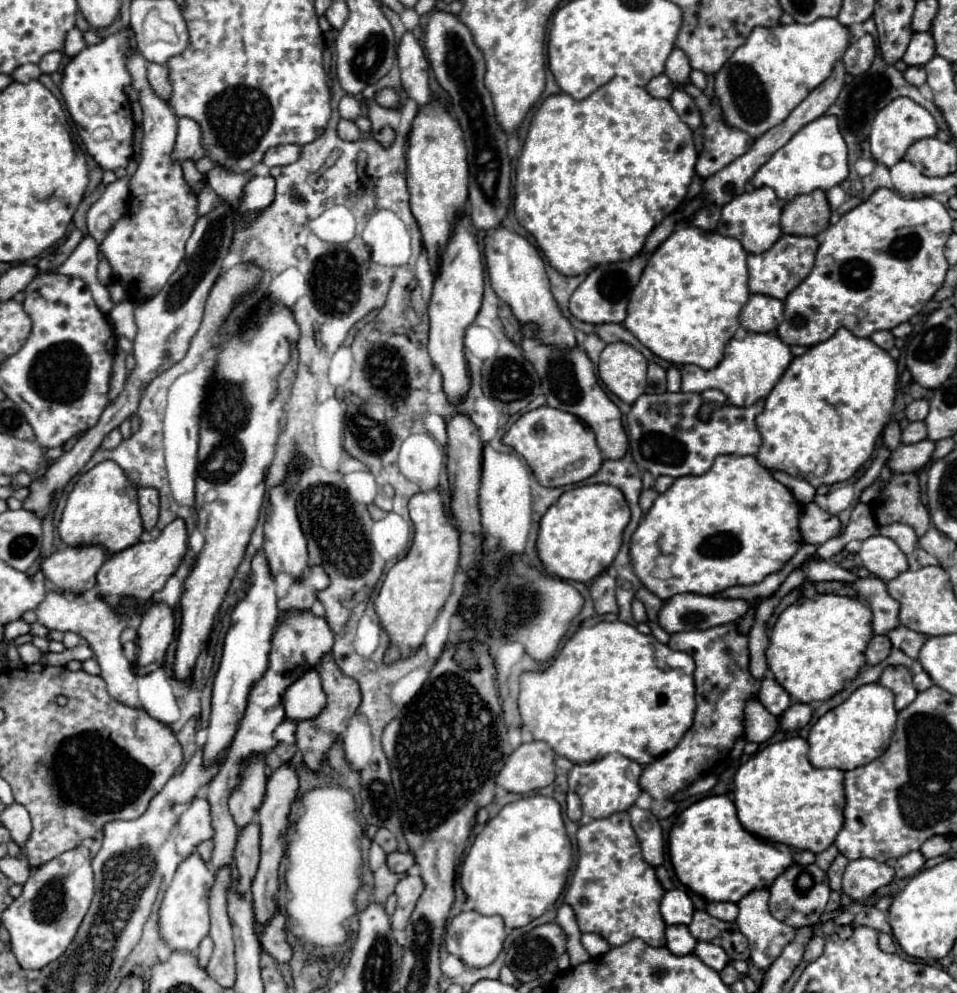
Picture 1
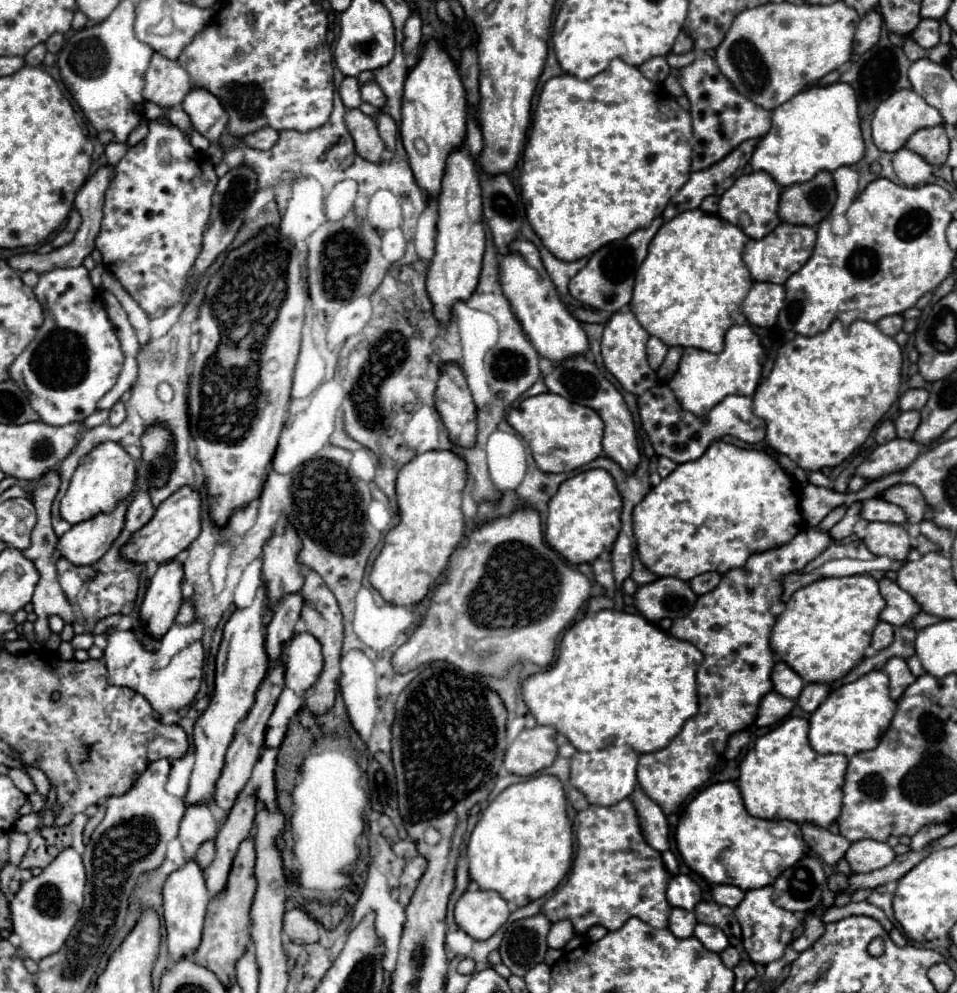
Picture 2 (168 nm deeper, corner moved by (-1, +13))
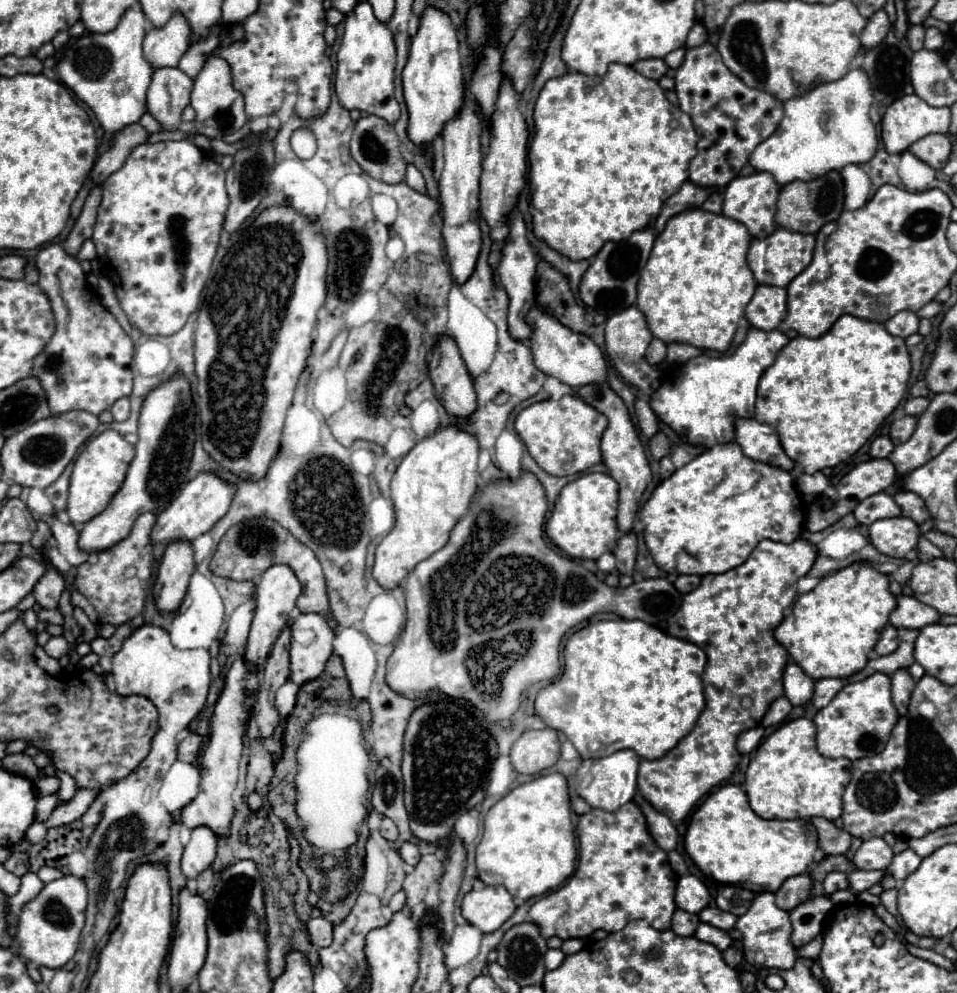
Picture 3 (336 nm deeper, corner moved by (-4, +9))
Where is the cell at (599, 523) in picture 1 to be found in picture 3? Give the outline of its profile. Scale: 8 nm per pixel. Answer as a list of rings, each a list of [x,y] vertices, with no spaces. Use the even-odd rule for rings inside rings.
[[[585,473],[563,487],[545,525],[545,533],[573,559],[599,559],[603,553],[613,551],[619,539],[617,497],[619,485],[613,477],[607,473]]]

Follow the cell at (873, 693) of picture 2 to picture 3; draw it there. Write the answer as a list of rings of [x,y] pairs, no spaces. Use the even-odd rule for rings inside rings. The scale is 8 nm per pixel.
[[[873,673],[863,681],[845,685],[827,707],[819,709],[813,719],[817,725],[817,751],[829,759],[847,757],[851,761],[877,755],[885,749],[897,719],[899,715],[891,701],[891,677]]]

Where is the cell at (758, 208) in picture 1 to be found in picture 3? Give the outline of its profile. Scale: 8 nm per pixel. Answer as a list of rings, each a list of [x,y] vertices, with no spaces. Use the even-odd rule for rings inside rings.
[[[753,173],[747,177],[735,177],[725,187],[723,215],[743,223],[755,239],[769,237],[777,229],[775,219],[773,219],[775,207],[777,207],[777,197],[779,197],[779,183],[771,177],[771,173]]]

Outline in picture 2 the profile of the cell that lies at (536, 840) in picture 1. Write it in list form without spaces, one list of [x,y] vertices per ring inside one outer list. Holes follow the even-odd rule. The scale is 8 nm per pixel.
[[[536,775],[510,785],[486,807],[468,841],[468,871],[470,879],[476,881],[482,891],[496,891],[508,903],[524,907],[530,899],[540,899],[560,885],[570,871],[572,853],[572,825],[566,815],[566,795],[562,791],[562,783],[552,775]]]

